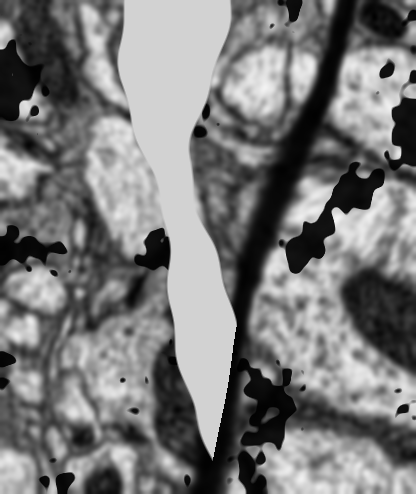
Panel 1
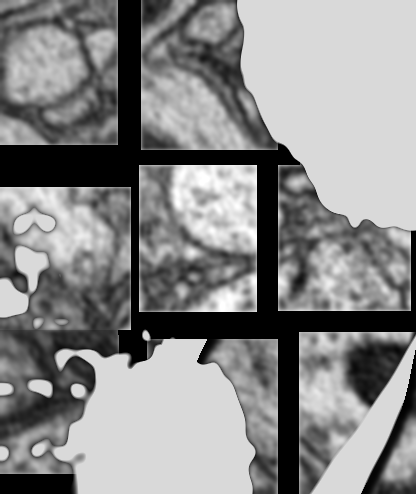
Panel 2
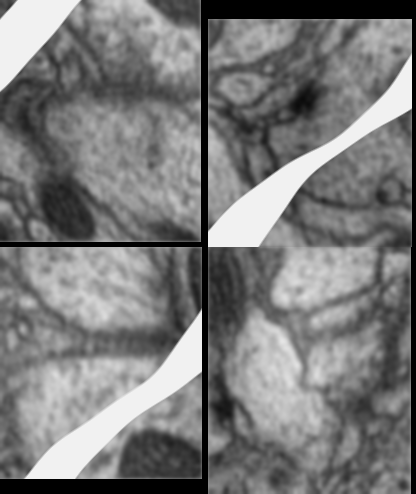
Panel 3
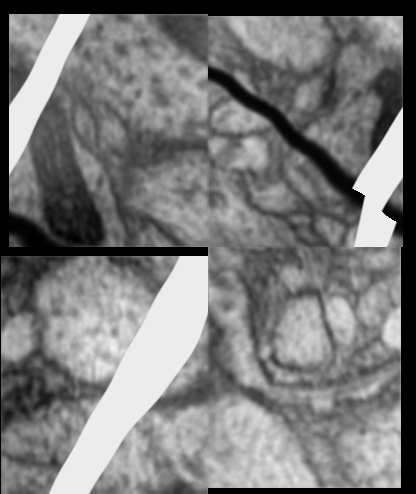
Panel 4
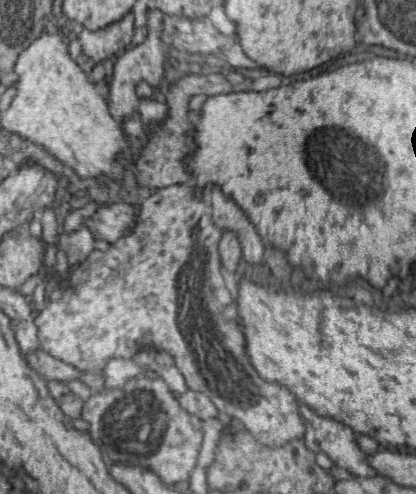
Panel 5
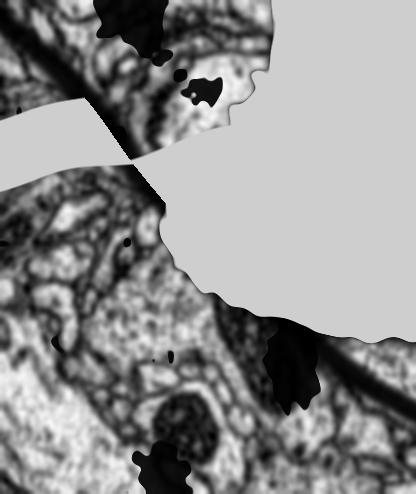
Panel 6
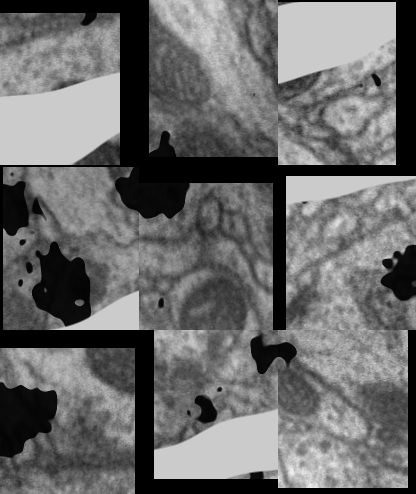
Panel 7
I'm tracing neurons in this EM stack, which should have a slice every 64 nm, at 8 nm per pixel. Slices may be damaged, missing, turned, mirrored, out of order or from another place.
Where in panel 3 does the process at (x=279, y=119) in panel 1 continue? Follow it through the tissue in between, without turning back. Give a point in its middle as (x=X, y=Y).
(x=330, y=264)

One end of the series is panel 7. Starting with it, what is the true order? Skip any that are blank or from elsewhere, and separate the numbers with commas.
7, 3, 2, 5, 6, 4, 1

